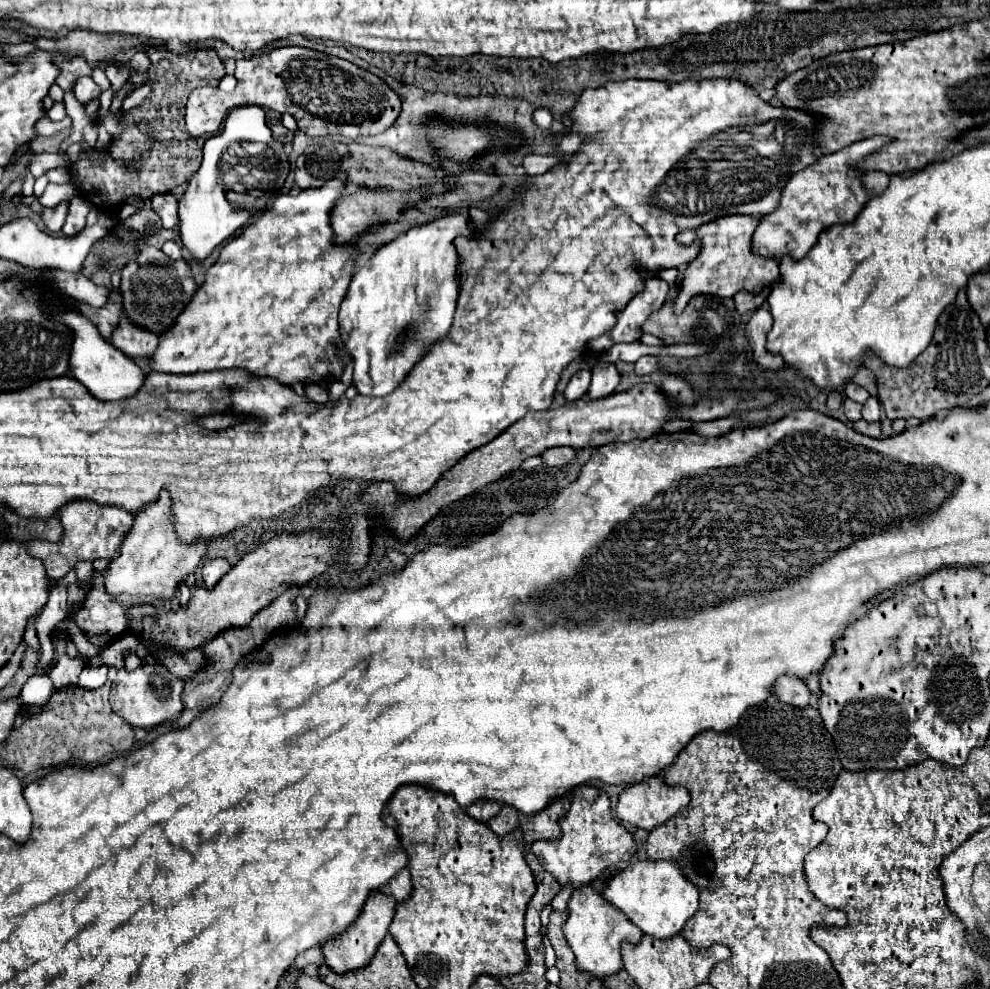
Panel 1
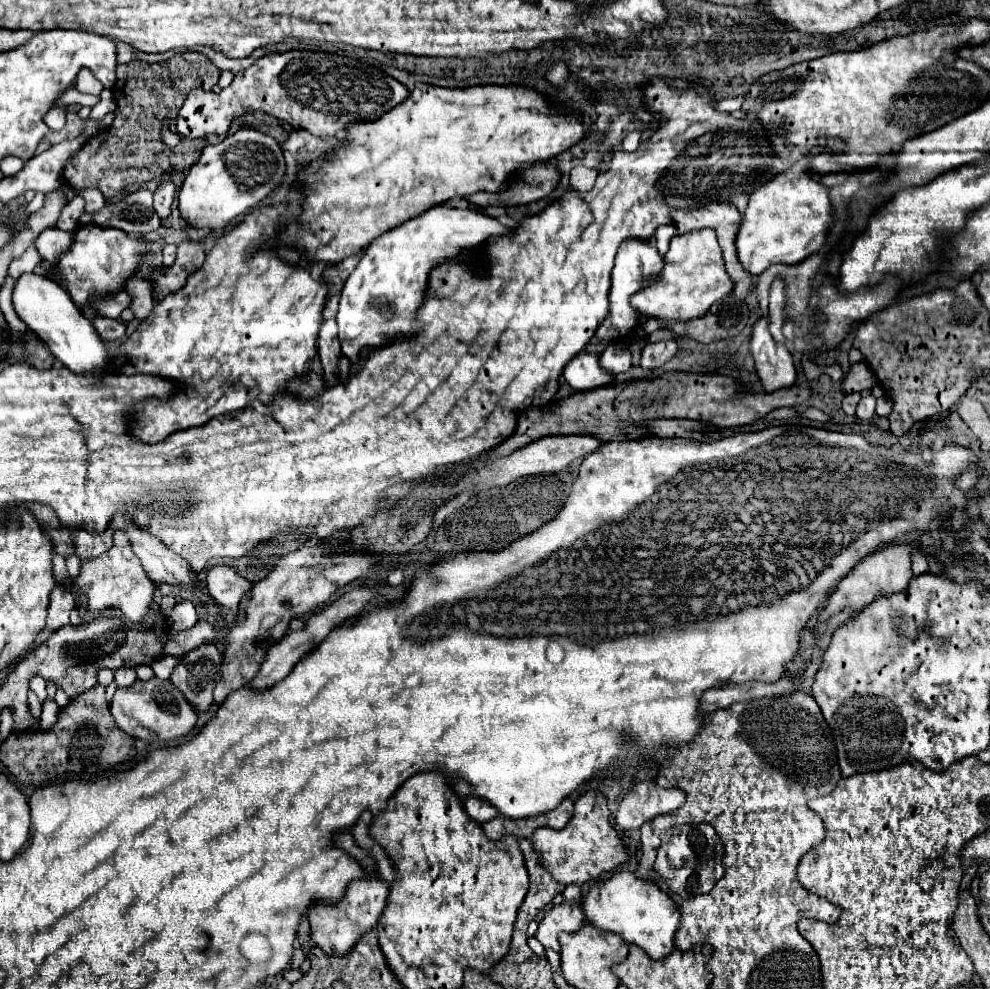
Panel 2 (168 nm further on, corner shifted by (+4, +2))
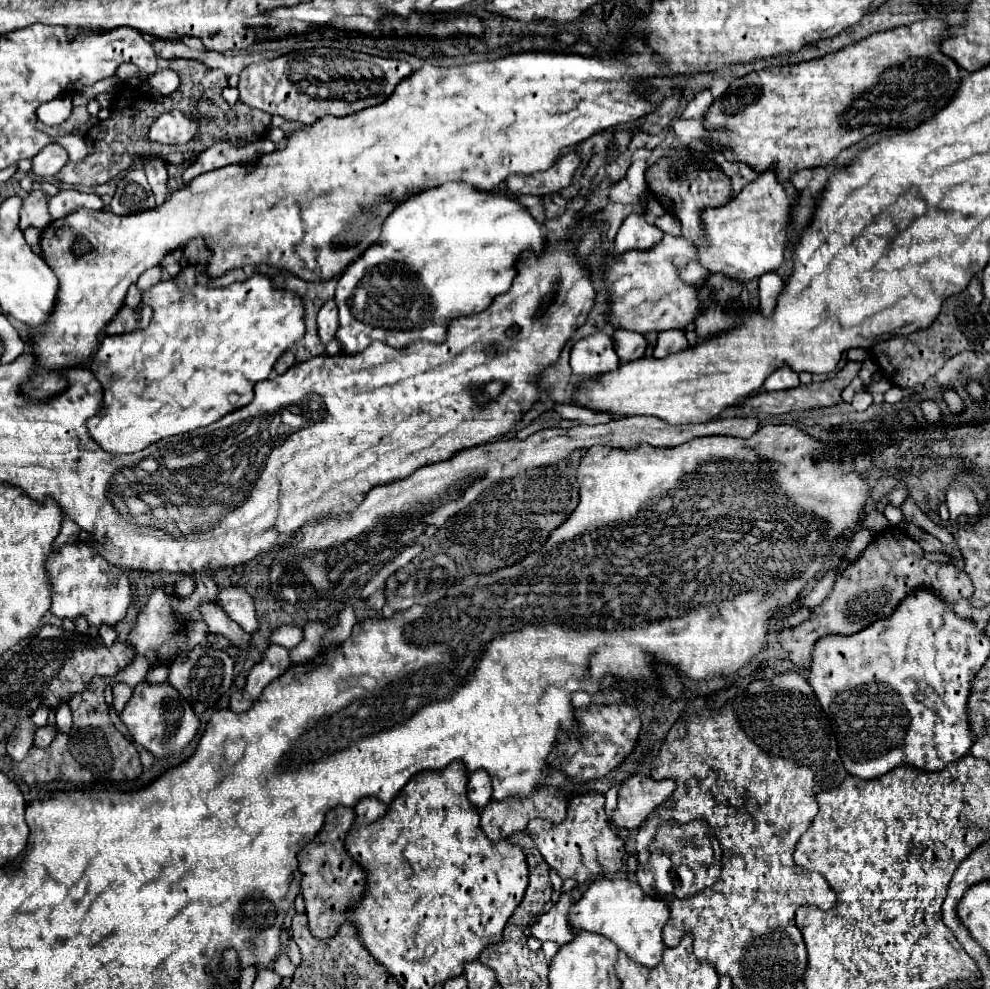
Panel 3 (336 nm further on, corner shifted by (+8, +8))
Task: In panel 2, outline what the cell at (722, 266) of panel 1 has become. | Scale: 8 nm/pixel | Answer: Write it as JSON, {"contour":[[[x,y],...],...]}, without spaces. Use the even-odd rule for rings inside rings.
{"contour":[[[701,229],[685,235],[675,235],[671,247],[665,253],[663,275],[649,281],[647,287],[639,289],[631,297],[631,307],[645,317],[667,319],[667,321],[691,321],[705,317],[707,309],[721,297],[733,291],[733,281],[725,273],[721,249],[713,229]]]}

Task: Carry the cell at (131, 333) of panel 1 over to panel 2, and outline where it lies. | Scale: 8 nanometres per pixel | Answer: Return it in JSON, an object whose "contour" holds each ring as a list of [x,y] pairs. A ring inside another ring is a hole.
{"contour":[[[137,277],[135,281],[131,279],[127,283],[127,293],[133,297],[131,309],[135,311],[137,319],[145,319],[151,313],[153,303],[155,303],[153,301],[153,285],[151,285],[151,281],[147,281],[143,277]]]}

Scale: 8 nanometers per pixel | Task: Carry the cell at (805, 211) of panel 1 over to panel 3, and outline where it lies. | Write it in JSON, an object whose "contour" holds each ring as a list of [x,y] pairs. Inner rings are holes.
{"contour":[[[769,169],[763,175],[759,175],[757,181],[749,183],[737,197],[733,197],[727,205],[721,207],[709,207],[703,213],[705,221],[705,235],[707,241],[697,247],[697,261],[691,261],[679,275],[687,283],[697,283],[705,279],[705,275],[711,273],[725,273],[731,279],[737,281],[751,281],[755,277],[761,277],[769,271],[775,271],[783,265],[783,249],[787,247],[787,233],[791,229],[791,211],[793,211],[793,195],[789,191],[789,185],[777,181],[777,175]]]}

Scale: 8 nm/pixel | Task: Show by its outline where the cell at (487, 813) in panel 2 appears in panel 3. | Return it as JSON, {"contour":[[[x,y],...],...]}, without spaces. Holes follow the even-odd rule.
{"contour":[[[485,771],[471,773],[469,785],[467,785],[467,795],[469,795],[469,801],[477,809],[483,809],[491,801],[491,779]]]}

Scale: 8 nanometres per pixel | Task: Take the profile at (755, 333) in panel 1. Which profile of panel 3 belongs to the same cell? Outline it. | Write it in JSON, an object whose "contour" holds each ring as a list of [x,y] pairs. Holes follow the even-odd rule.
{"contour":[[[783,365],[779,369],[775,369],[767,379],[765,379],[765,389],[769,391],[779,391],[779,389],[791,389],[791,387],[797,387],[801,381],[799,381],[799,375],[793,373],[793,369],[789,365]]]}

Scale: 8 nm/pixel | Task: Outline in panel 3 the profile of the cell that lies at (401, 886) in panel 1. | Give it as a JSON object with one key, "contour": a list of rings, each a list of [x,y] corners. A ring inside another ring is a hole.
{"contour":[[[365,797],[355,805],[355,815],[357,817],[369,817],[370,823],[383,817],[385,811],[387,811],[387,805],[381,803],[379,799],[373,799],[373,797]]]}

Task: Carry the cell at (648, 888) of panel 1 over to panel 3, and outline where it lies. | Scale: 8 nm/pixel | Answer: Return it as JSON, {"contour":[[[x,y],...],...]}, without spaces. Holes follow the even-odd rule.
{"contour":[[[601,877],[593,881],[583,893],[583,897],[577,903],[573,903],[569,911],[569,925],[573,929],[583,929],[609,937],[633,961],[645,967],[655,967],[661,963],[661,955],[665,951],[661,931],[667,921],[669,907],[661,899],[649,897],[637,883],[627,879]]]}

